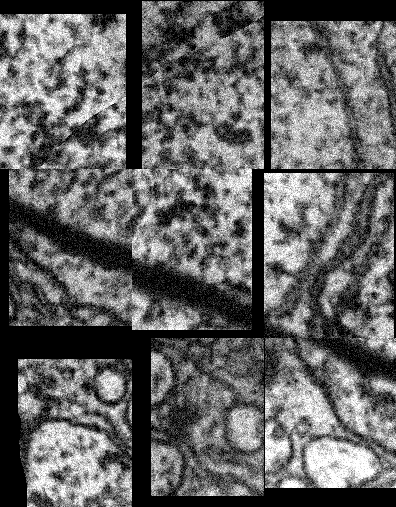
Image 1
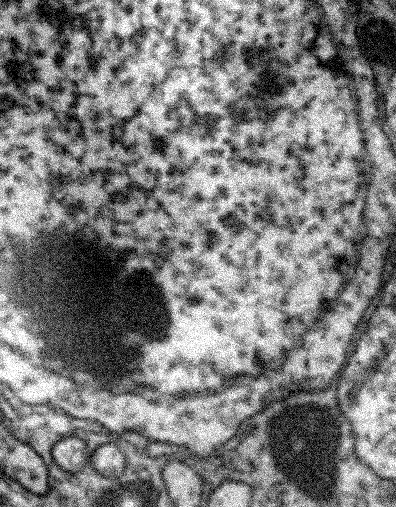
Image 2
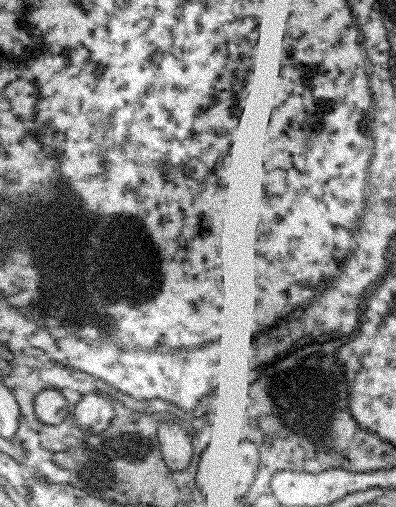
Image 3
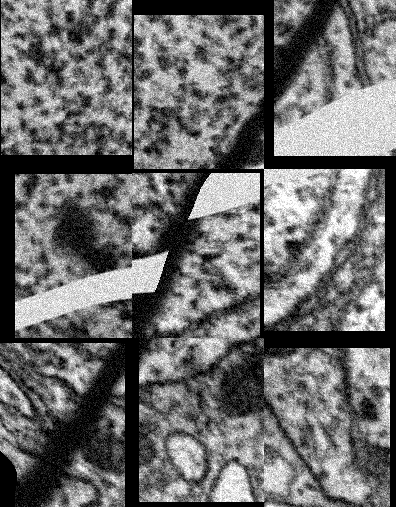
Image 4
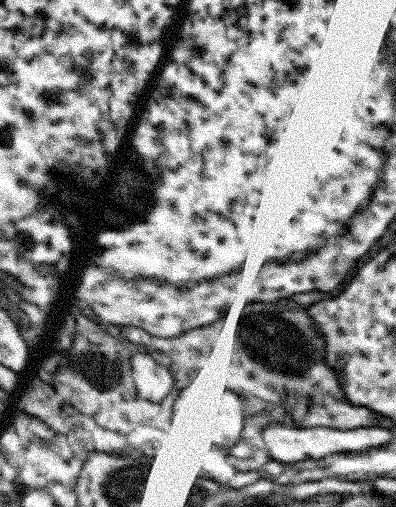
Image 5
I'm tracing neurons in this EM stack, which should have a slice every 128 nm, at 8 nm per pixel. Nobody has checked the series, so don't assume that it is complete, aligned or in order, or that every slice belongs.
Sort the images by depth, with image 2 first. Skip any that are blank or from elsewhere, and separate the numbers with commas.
2, 3, 5, 4, 1

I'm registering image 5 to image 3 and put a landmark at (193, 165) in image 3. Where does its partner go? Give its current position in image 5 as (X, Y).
(192, 94)

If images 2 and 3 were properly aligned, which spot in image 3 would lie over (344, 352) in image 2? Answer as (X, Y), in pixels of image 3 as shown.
(364, 310)

